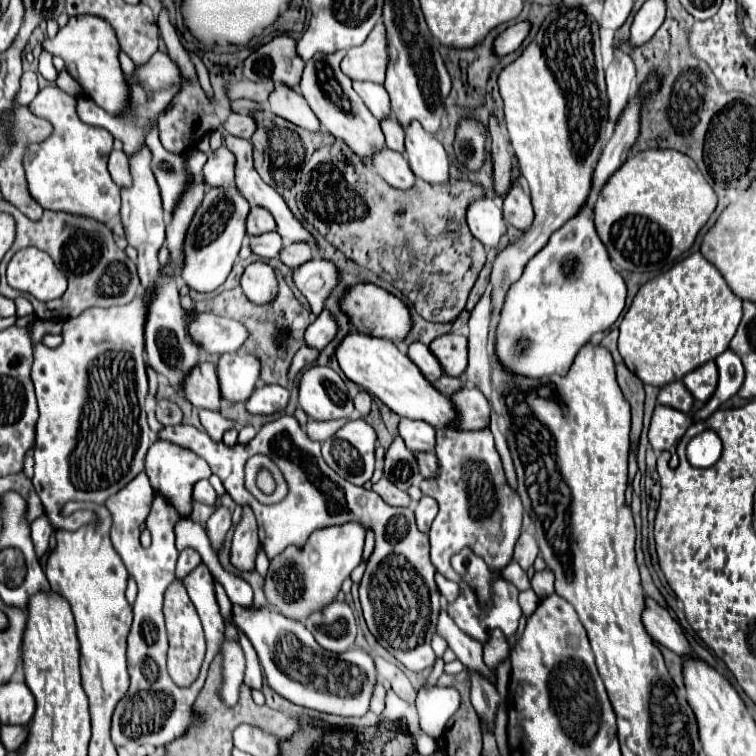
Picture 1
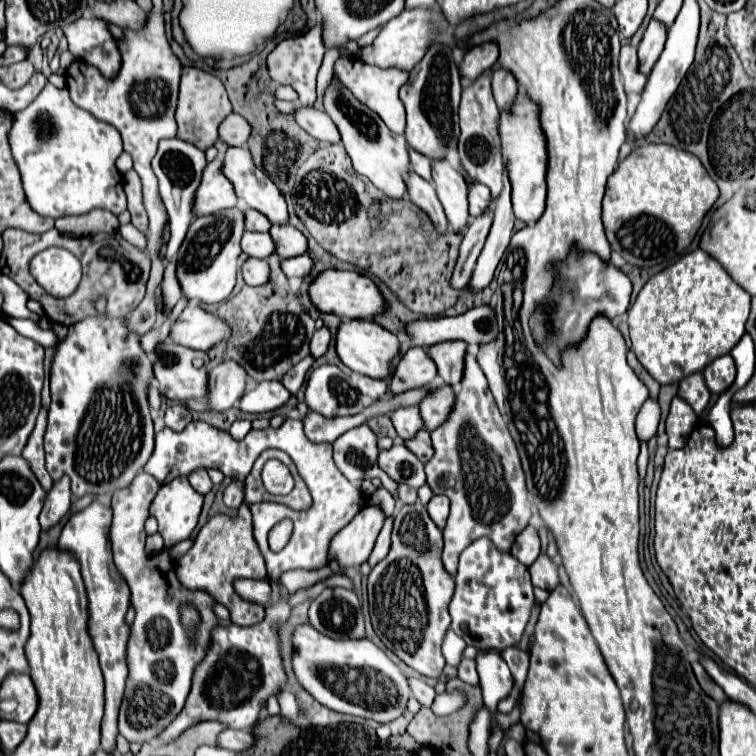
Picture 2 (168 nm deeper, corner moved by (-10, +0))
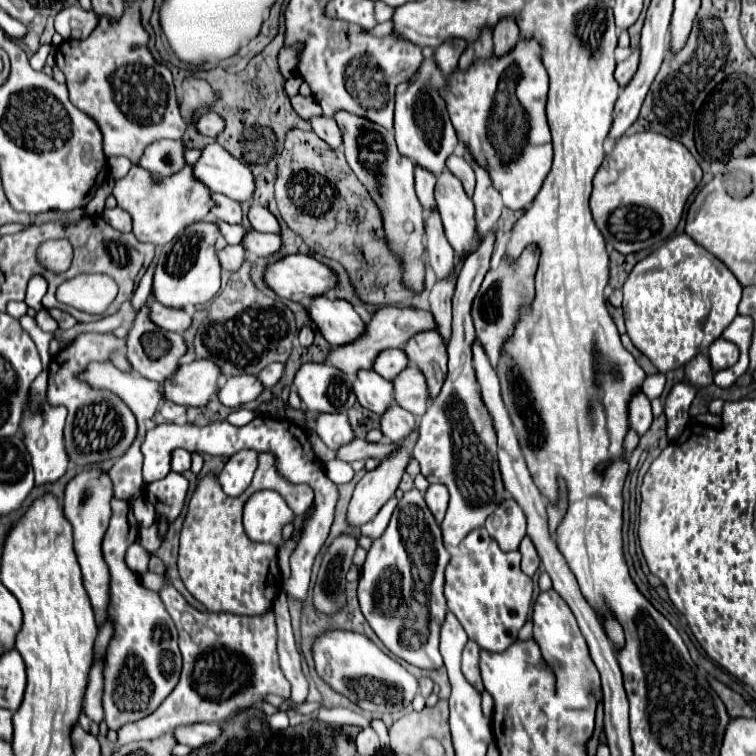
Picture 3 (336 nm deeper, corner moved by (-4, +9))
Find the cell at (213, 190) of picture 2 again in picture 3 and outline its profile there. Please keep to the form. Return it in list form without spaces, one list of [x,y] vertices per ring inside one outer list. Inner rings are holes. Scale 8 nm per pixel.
[[[186,165],[182,173],[176,173],[176,177],[168,177],[162,183],[154,183],[146,169],[132,167],[124,179],[116,181],[112,191],[118,201],[118,207],[132,215],[136,239],[152,245],[166,245],[184,227],[202,221],[212,207],[210,193],[212,191],[194,177],[194,165]]]

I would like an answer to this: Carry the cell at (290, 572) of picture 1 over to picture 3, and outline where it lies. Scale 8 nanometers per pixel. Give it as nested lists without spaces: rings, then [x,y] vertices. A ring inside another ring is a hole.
[[[412,433],[412,437],[408,437],[402,443],[402,447],[394,453],[394,457],[388,457],[374,471],[366,473],[358,481],[346,511],[346,523],[350,527],[360,529],[364,523],[372,521],[376,513],[382,509],[382,505],[394,495],[394,491],[398,489],[400,477],[404,473],[404,467],[408,465],[412,443],[416,443],[416,437],[418,433]]]

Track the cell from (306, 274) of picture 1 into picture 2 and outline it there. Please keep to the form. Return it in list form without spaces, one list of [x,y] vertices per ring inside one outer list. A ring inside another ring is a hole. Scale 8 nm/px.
[[[300,254],[300,256],[294,256],[294,258],[286,258],[280,262],[280,268],[282,272],[288,276],[288,278],[302,278],[304,274],[310,272],[312,268],[312,260],[308,254]]]

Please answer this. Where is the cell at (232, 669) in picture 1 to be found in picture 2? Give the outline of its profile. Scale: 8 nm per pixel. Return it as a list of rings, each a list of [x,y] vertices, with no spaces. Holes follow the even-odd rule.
[[[278,580],[282,598],[266,608],[266,618],[260,624],[254,626],[216,626],[212,630],[212,642],[204,656],[204,660],[194,668],[192,676],[192,690],[186,698],[186,704],[178,718],[162,730],[158,736],[160,742],[172,742],[182,734],[188,726],[194,726],[198,722],[216,720],[230,728],[250,728],[258,718],[260,710],[264,708],[266,700],[270,696],[278,696],[288,682],[282,656],[280,656],[280,638],[278,638],[278,626],[284,624],[290,616],[290,604],[288,604],[288,590]]]

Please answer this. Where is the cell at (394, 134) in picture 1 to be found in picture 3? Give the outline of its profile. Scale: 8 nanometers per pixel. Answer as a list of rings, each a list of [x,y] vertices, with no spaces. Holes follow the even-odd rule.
[[[416,165],[414,167],[414,179],[416,179],[416,195],[418,195],[420,203],[424,205],[424,209],[432,209],[434,207],[436,175],[430,173],[428,169],[422,169],[420,165]]]

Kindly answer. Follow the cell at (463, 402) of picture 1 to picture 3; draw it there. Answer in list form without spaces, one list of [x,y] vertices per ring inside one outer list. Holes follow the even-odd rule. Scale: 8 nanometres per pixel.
[[[410,363],[410,367],[404,369],[404,373],[400,373],[400,377],[396,377],[396,381],[392,383],[396,387],[396,403],[412,415],[422,417],[430,403],[424,373],[420,373],[420,369],[414,363]]]

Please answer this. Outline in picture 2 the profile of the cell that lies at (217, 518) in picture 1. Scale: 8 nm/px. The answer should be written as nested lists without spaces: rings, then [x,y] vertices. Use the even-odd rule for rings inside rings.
[[[232,480],[228,486],[226,486],[226,490],[224,490],[224,504],[228,506],[228,508],[238,508],[240,504],[242,504],[242,500],[244,500],[244,482],[240,482],[240,480]]]

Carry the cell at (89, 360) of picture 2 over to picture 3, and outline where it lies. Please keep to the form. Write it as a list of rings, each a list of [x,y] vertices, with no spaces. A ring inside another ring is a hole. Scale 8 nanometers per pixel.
[[[80,333],[72,339],[68,347],[56,353],[50,361],[48,377],[48,403],[64,405],[68,409],[68,419],[64,427],[64,445],[70,461],[78,467],[90,467],[104,463],[108,459],[120,459],[128,447],[134,443],[138,433],[138,423],[128,405],[112,391],[94,389],[86,381],[78,381],[76,375],[84,373],[90,361],[110,361],[114,351],[124,351],[126,341],[118,339],[114,333]]]

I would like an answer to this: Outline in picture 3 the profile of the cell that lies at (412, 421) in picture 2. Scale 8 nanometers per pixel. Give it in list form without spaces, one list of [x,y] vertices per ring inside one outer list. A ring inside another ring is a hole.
[[[374,371],[358,373],[354,379],[354,389],[358,403],[378,415],[386,413],[394,405],[394,385],[390,381],[384,381]]]

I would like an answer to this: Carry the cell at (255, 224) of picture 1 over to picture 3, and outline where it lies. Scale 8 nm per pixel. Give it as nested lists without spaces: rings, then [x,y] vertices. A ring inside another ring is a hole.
[[[214,193],[212,195],[214,199],[214,205],[212,205],[212,215],[220,221],[226,221],[226,223],[242,223],[242,217],[244,217],[244,209],[238,201],[230,199],[230,197],[224,197],[220,193]]]

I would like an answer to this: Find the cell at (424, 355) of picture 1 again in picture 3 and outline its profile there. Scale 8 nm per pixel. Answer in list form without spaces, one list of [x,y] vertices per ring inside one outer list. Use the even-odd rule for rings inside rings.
[[[386,349],[384,353],[380,353],[380,357],[376,357],[376,367],[374,367],[374,371],[376,371],[378,375],[382,375],[384,379],[392,381],[392,379],[396,379],[406,367],[408,367],[408,357],[406,357],[404,349]]]

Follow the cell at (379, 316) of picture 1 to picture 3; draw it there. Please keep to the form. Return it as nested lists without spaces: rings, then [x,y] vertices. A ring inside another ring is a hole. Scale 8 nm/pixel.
[[[290,255],[268,267],[266,283],[280,297],[308,305],[320,295],[330,295],[338,287],[338,275],[310,255]]]

